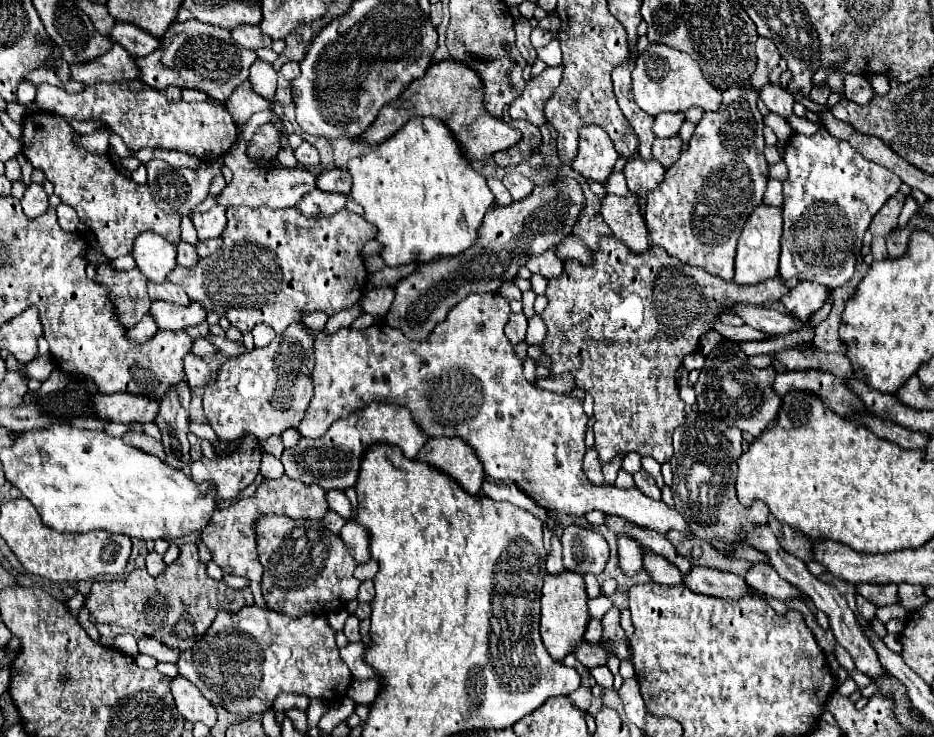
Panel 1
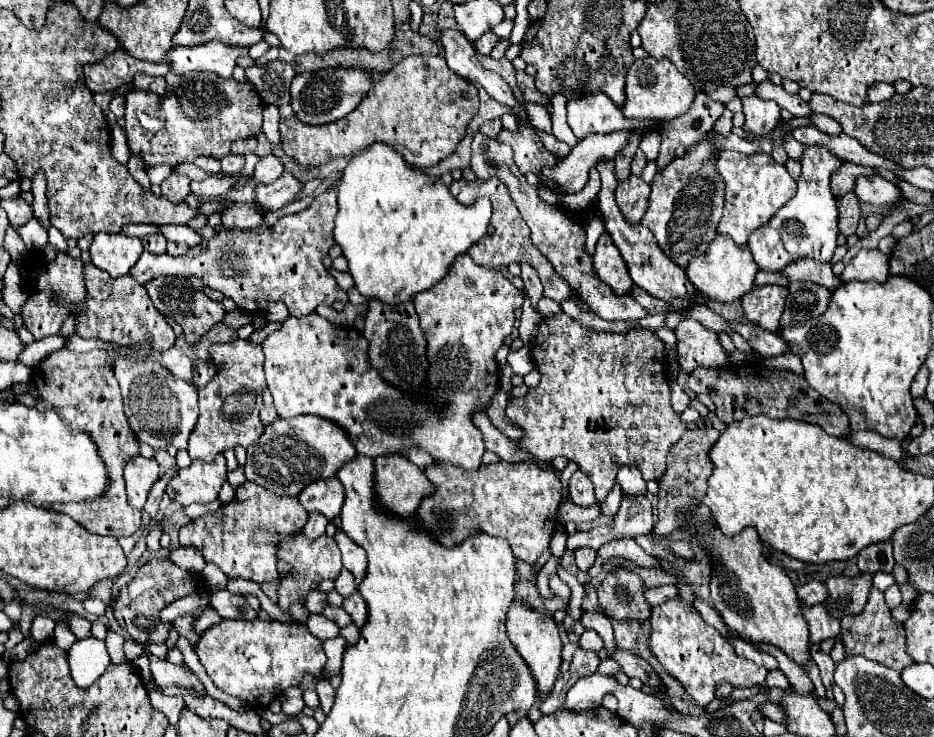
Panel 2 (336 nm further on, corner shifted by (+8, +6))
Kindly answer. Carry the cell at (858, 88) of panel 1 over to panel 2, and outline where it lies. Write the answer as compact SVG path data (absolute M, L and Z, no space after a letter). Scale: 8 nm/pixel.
M875 83L871 85L869 89L869 101L871 103L881 103L881 101L887 101L895 95L895 87L893 83Z

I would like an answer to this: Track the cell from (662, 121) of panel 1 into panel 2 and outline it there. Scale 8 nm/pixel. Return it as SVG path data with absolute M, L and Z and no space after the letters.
M651 131L651 133L647 133L647 135L641 139L641 145L639 145L639 147L643 149L647 161L655 161L657 155L659 155L659 145L661 145L661 137L659 137L655 131Z

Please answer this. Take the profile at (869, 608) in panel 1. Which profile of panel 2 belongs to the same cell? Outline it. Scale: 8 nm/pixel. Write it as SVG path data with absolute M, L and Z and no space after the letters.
M809 581L801 587L797 587L797 599L803 607L823 603L823 597L827 597L827 589L823 589L821 581Z

